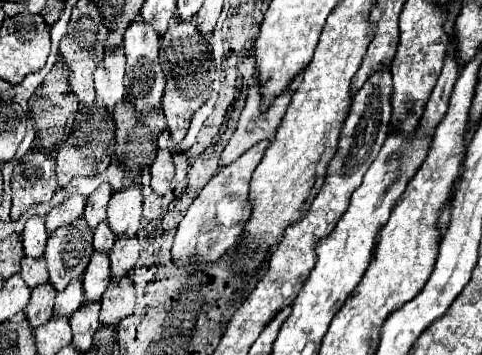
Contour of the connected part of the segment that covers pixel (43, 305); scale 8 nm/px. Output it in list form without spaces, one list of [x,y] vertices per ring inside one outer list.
[[[33,289],[31,291],[31,301],[25,309],[31,329],[37,329],[39,325],[47,323],[53,317],[53,297],[55,297],[55,293],[51,289]]]

